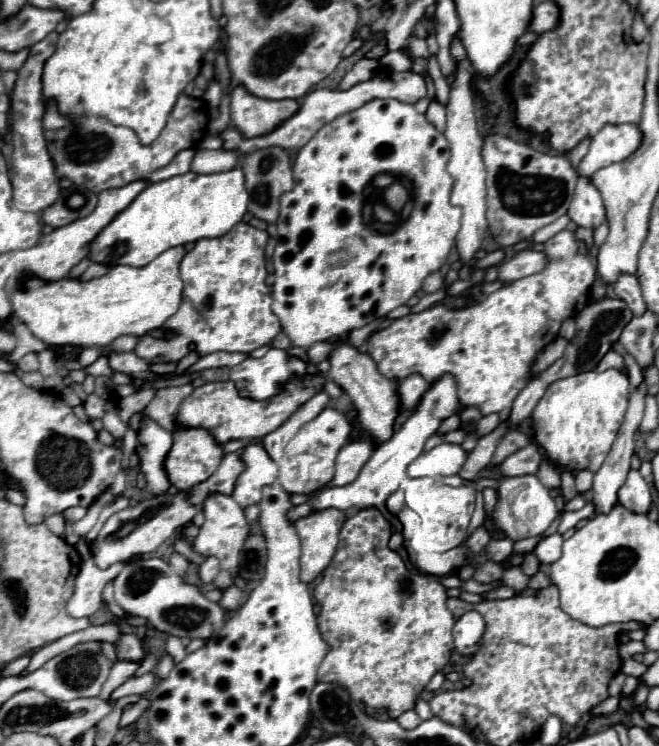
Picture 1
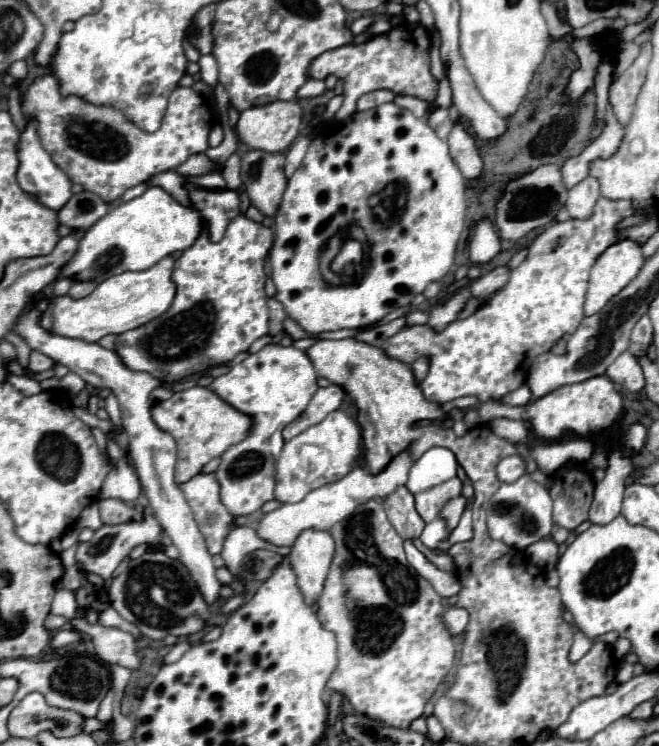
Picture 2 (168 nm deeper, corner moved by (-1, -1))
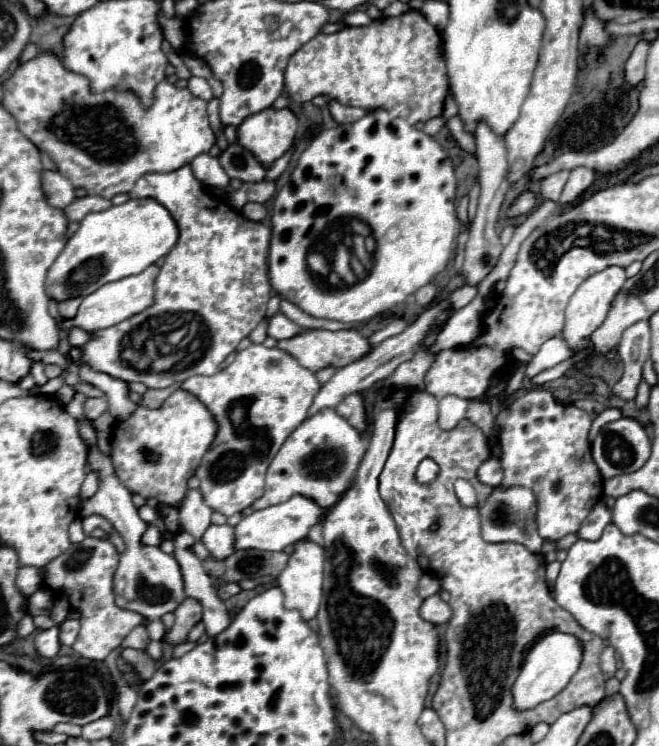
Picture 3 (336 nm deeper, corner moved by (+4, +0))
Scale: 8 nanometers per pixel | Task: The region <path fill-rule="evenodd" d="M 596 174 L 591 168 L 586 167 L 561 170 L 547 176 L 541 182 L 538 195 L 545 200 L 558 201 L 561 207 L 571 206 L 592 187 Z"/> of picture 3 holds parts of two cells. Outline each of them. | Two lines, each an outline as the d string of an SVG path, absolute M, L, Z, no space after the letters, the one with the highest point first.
M577 167L570 170L569 179L567 179L558 201L559 206L567 207L574 204L576 199L592 187L596 174L591 168L586 167Z
M561 170L561 172L556 172L547 176L541 182L541 188L539 188L538 195L540 198L545 200L559 201L562 190L569 179L570 170Z

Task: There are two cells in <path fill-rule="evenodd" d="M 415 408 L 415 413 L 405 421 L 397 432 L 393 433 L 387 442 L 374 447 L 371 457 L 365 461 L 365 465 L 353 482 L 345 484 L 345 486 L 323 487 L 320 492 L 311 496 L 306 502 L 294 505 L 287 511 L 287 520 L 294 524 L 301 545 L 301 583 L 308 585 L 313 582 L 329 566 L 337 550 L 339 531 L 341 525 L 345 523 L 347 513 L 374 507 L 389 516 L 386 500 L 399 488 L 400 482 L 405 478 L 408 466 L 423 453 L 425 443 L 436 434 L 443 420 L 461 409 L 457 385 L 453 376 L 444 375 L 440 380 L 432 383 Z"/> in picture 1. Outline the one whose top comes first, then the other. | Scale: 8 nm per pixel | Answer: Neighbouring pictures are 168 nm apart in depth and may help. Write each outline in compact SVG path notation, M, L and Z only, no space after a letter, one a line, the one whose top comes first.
M444 375L440 380L432 383L415 408L415 413L405 421L397 432L393 433L393 436L387 442L374 447L371 457L365 461L365 465L353 482L345 484L345 486L323 487L320 492L317 492L315 496L311 496L306 502L289 508L287 520L294 524L296 520L308 516L311 512L328 510L329 508L351 513L355 512L355 510L374 507L389 516L390 512L386 500L399 488L400 482L405 478L408 466L423 453L425 443L431 436L436 434L443 420L461 409L459 407L457 385L453 376Z
M335 508L311 512L294 522L301 545L300 580L308 585L322 575L339 542L339 531L347 513Z

